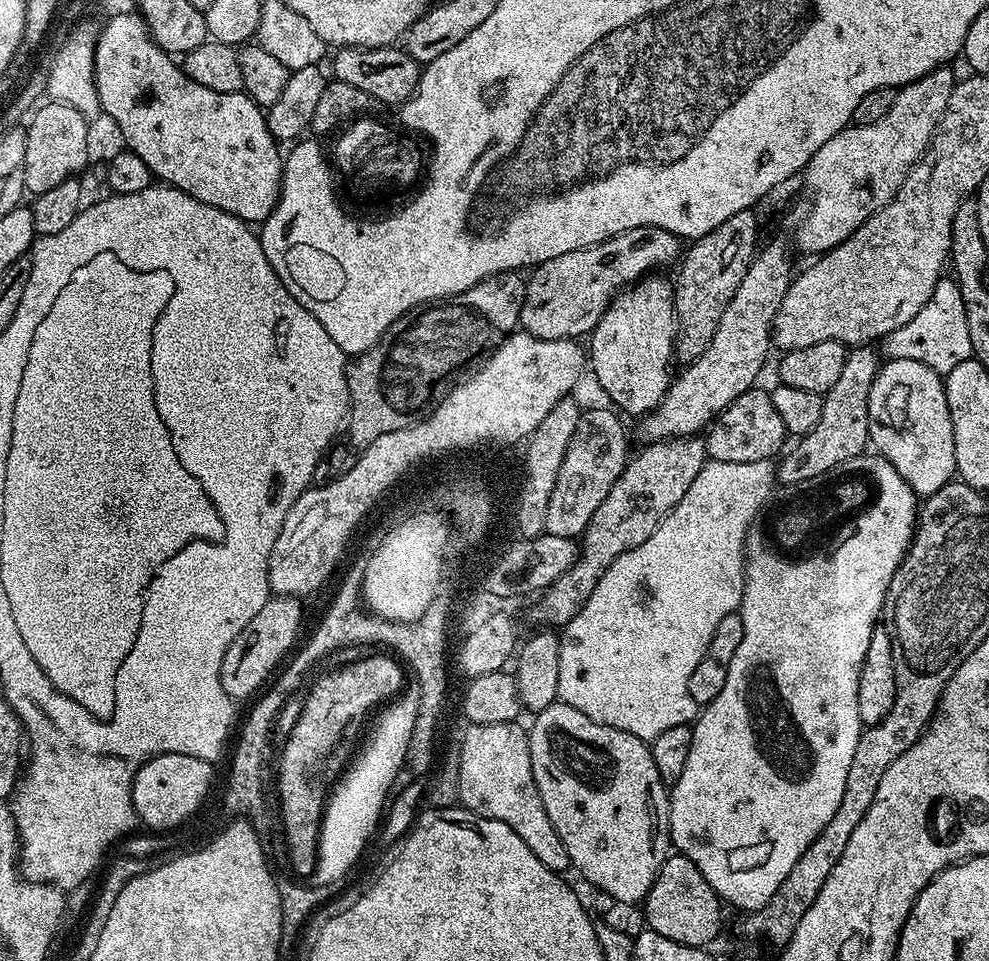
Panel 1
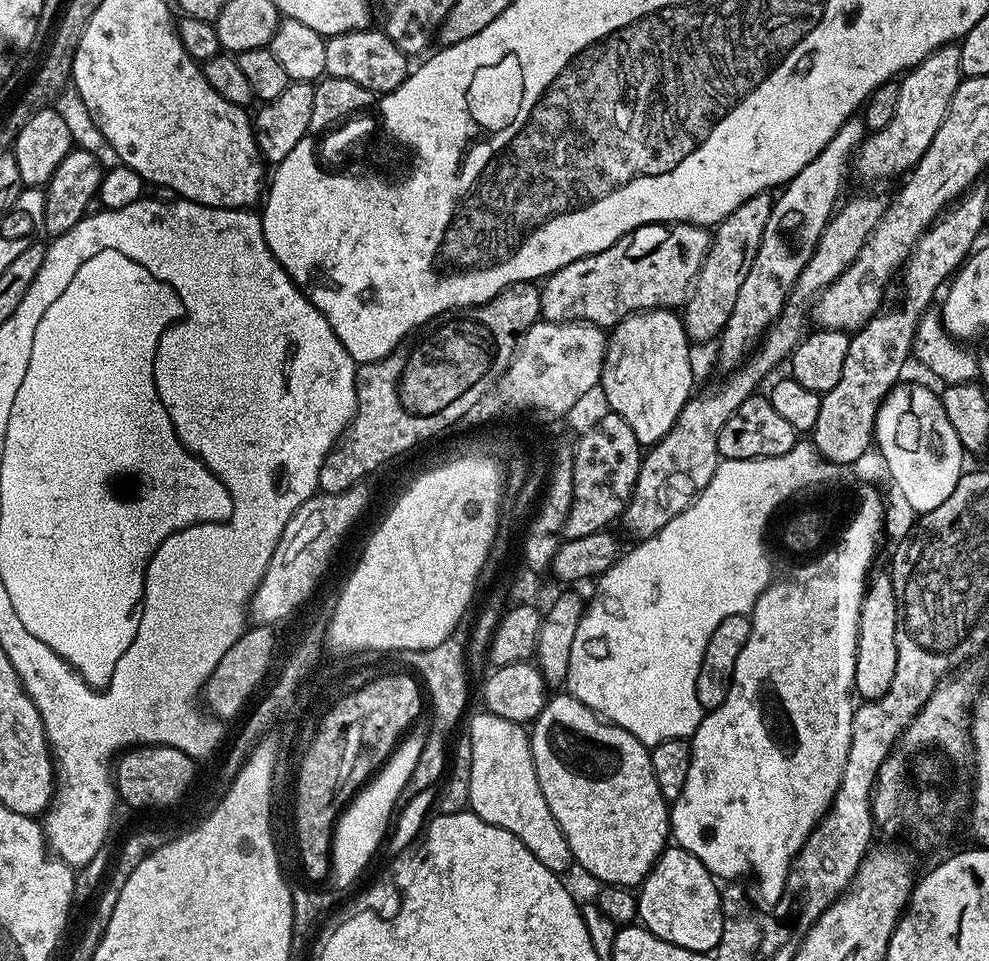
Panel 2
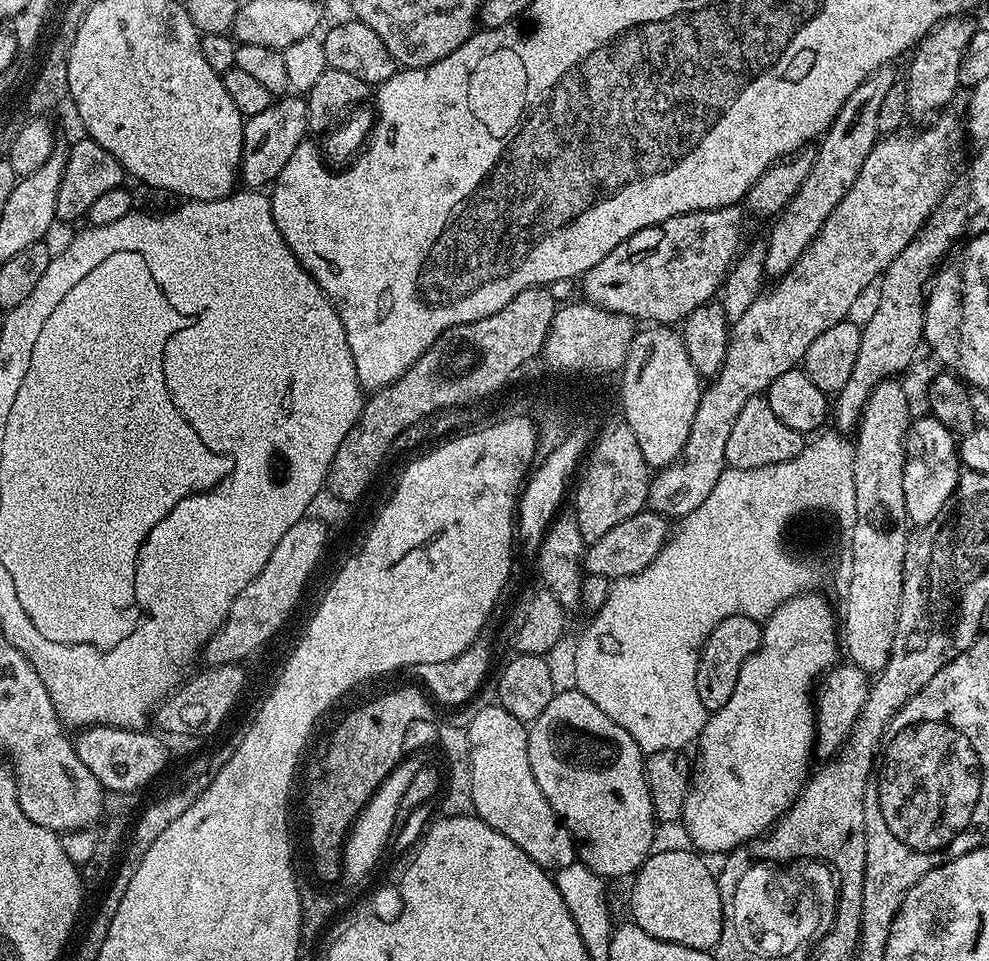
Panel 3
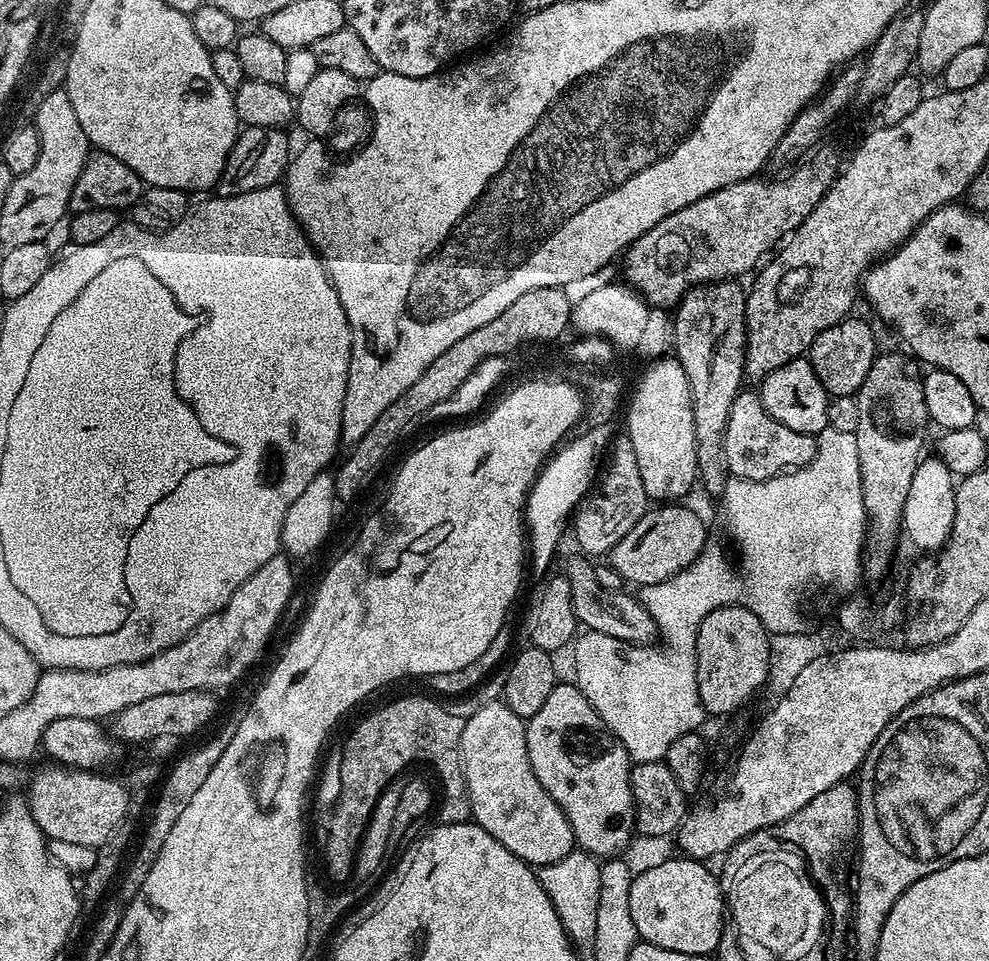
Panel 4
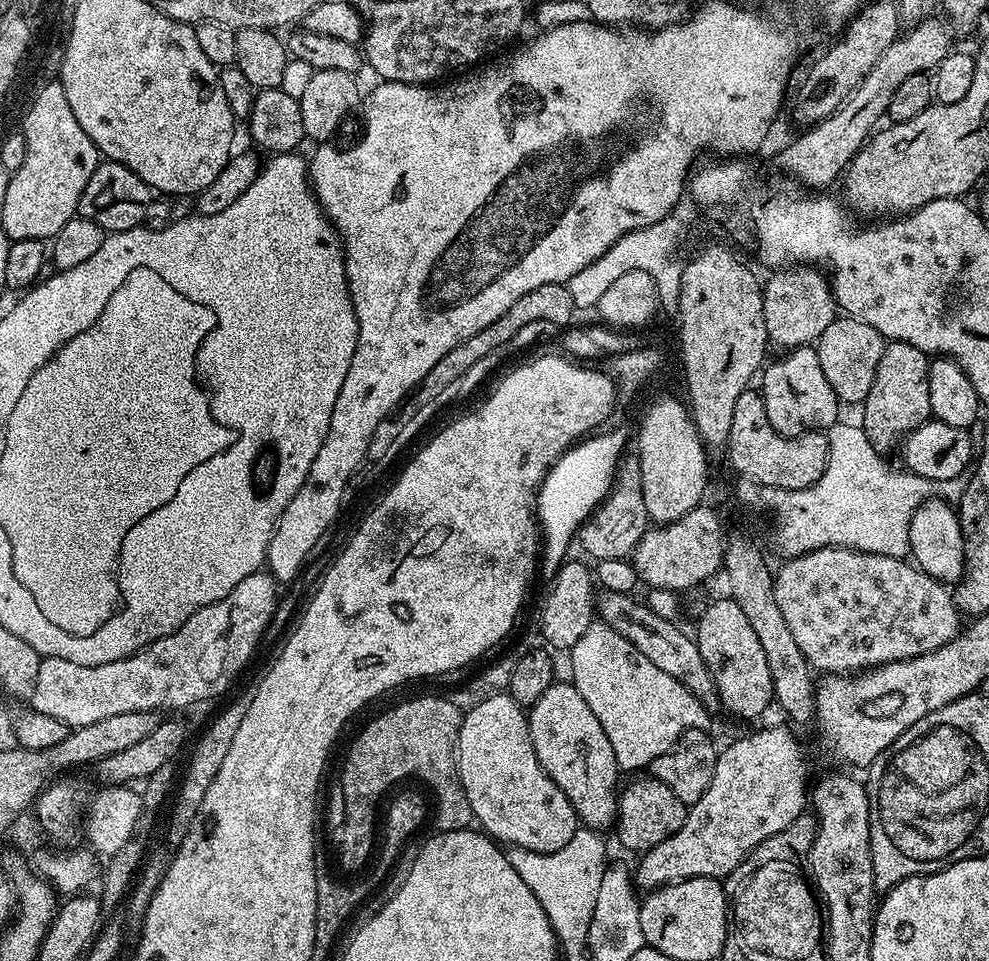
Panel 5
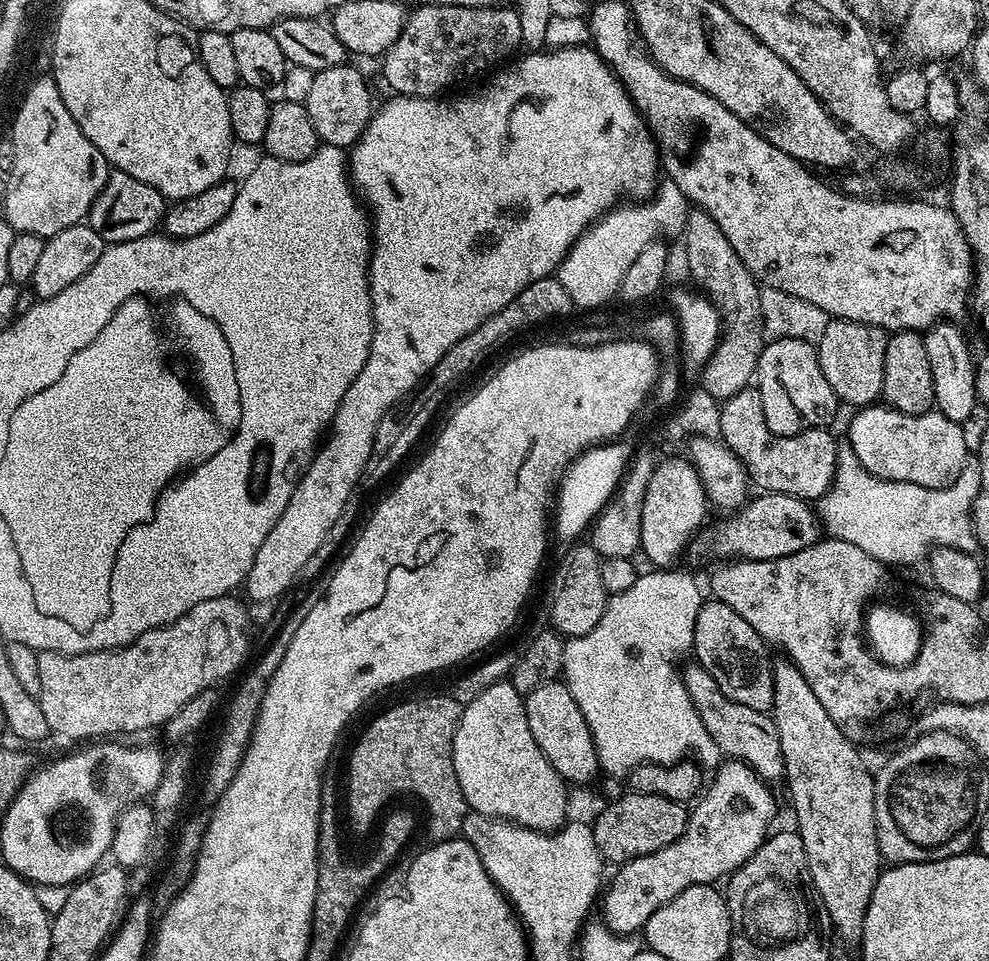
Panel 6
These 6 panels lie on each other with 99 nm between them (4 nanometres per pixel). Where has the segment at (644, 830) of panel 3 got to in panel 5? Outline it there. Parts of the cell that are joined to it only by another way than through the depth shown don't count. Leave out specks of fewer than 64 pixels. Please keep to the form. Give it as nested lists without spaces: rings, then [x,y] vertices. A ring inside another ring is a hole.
[[[553,682],[526,715],[534,754],[544,773],[570,798],[577,821],[588,830],[601,830],[607,824],[609,827],[616,819],[618,803],[614,746],[610,746],[610,738],[606,738],[606,730],[594,710],[586,706],[586,698],[578,694],[573,683]]]

